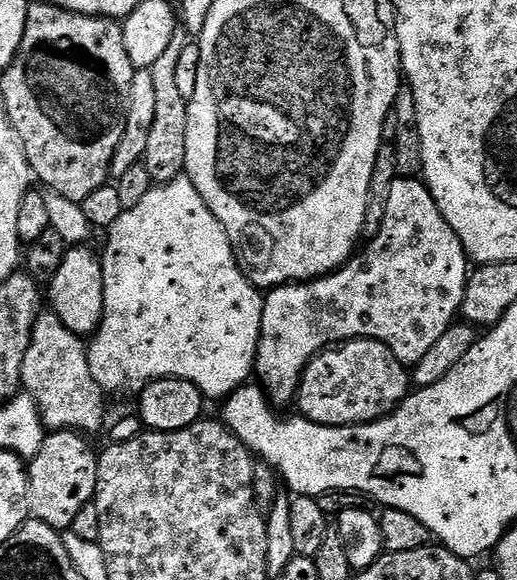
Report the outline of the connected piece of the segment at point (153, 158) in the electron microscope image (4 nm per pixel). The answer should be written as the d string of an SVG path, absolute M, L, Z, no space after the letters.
M175 30L173 41L169 41L169 46L165 48L165 54L149 69L153 81L153 93L157 95L157 109L153 109L153 129L149 129L149 146L145 149L143 164L149 169L152 180L156 184L173 181L185 171L185 133L187 132L189 100L181 95L181 90L177 87L176 70L181 51L188 43L189 36L186 30Z

